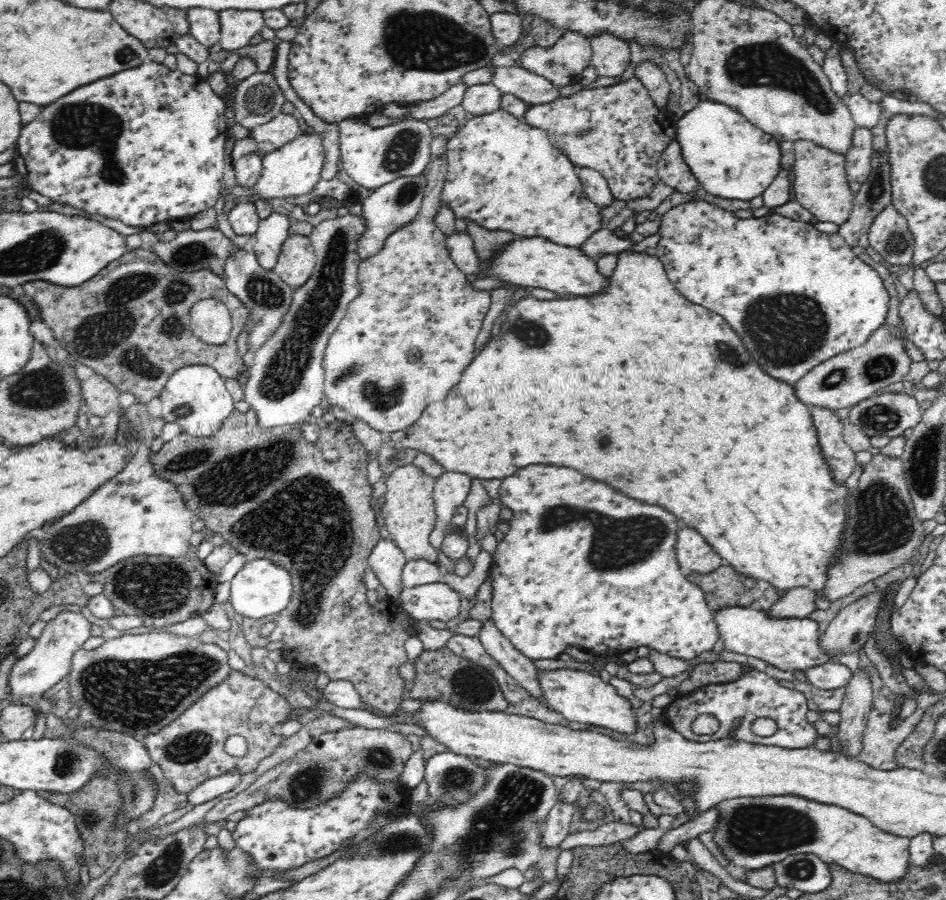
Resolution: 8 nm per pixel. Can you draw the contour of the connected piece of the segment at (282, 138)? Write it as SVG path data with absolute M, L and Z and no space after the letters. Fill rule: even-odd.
M282 113L270 122L253 128L251 132L258 145L258 150L267 153L294 140L301 130L298 127L297 117Z

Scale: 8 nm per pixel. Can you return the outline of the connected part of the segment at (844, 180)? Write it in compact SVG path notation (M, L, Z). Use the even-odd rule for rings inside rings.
M806 140L794 142L794 150L795 162L792 168L795 175L795 200L809 210L818 221L846 224L856 206L856 197L850 188L845 157Z

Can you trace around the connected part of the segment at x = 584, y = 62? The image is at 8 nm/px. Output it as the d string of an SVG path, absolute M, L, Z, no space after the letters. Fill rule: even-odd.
M565 31L552 46L534 45L524 50L519 59L520 66L543 76L553 87L560 89L570 84L571 78L580 76L588 66L592 66L592 47L590 39L578 35L577 32Z

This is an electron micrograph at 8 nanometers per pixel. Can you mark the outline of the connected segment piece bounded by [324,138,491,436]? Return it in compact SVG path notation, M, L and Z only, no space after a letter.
M446 138L447 145L444 146L444 152L438 156L432 156L426 168L426 176L428 177L428 190L427 196L424 199L422 208L418 215L412 219L412 224L405 224L402 228L394 230L392 234L385 238L382 248L370 258L362 259L359 262L359 269L357 272L357 286L359 289L358 297L348 306L344 318L340 322L336 332L332 333L332 338L328 342L328 349L326 350L326 363L327 375L324 380L324 393L330 404L338 405L346 413L349 413L355 420L360 420L368 424L374 430L384 434L390 433L401 436L406 429L416 420L420 419L420 415L428 403L433 403L442 398L446 398L452 387L455 387L462 378L464 371L470 367L475 358L474 342L480 334L484 318L490 310L491 294L486 291L479 291L472 288L465 274L455 265L455 262L448 254L446 243L447 238L442 236L442 233L431 222L431 216L439 209L439 198L442 192L446 176L448 174L448 144L450 138Z

